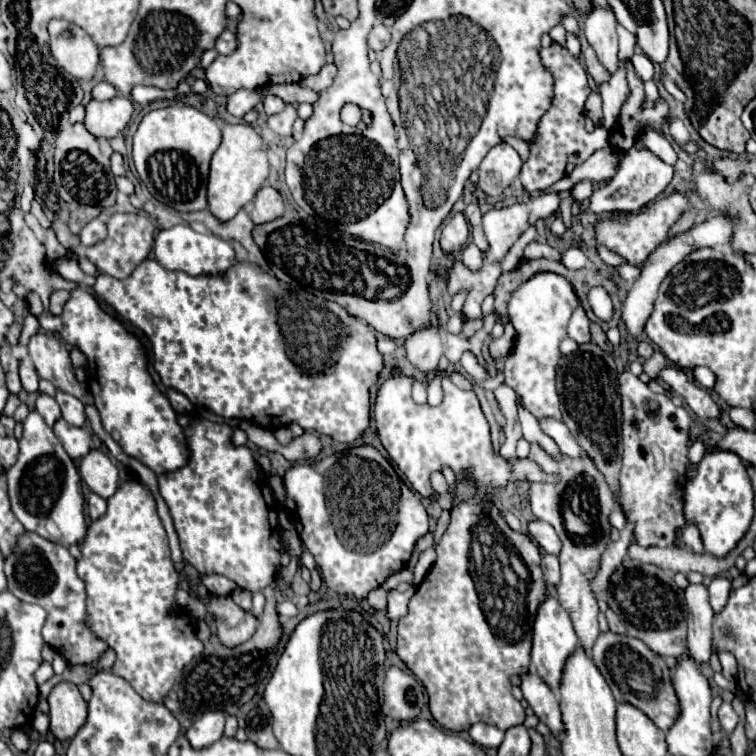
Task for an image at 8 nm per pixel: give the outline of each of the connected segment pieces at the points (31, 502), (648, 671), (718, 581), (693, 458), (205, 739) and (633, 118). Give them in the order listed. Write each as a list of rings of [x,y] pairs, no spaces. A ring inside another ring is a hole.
[[[31,412],[25,418],[19,446],[21,452],[15,466],[7,470],[7,494],[13,514],[25,530],[37,532],[51,542],[61,546],[79,544],[87,532],[87,524],[83,514],[81,478],[73,460],[59,444],[53,428],[49,428],[37,412]]]
[[[601,632],[593,646],[593,664],[603,672],[617,702],[631,704],[647,714],[657,728],[667,732],[679,716],[679,700],[675,696],[669,668],[661,656],[651,652],[643,640],[635,640],[627,634]]]
[[[717,576],[711,586],[709,586],[709,598],[711,598],[711,608],[715,614],[719,614],[725,604],[727,604],[727,596],[731,592],[731,580],[727,580],[725,576]]]
[[[697,440],[697,442],[689,448],[689,462],[691,462],[691,468],[689,468],[689,474],[687,474],[687,476],[695,476],[695,468],[697,468],[699,460],[703,458],[703,450],[705,450],[705,446],[703,446],[701,440]]]
[[[205,712],[203,718],[195,720],[185,736],[191,744],[191,748],[201,750],[211,746],[213,742],[217,742],[223,736],[223,726],[225,726],[225,714],[223,712]]]
[[[627,62],[627,80],[631,88],[629,100],[623,104],[619,120],[609,132],[609,142],[621,156],[627,150],[631,150],[637,134],[645,126],[653,126],[657,132],[663,132],[663,126],[667,124],[667,116],[669,116],[669,104],[665,100],[657,100],[653,108],[641,108],[641,102],[645,98],[643,82],[635,76],[631,62]]]

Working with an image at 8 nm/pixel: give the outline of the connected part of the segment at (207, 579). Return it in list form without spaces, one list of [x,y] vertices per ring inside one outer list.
[[[213,574],[213,576],[203,576],[203,584],[207,586],[207,590],[209,590],[213,596],[229,596],[229,594],[237,588],[235,582],[231,582],[231,580],[225,578],[225,576],[217,576],[217,574]]]

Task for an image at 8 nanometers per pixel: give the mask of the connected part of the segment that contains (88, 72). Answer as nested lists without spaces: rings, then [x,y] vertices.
[[[51,20],[49,26],[51,54],[69,74],[79,80],[91,80],[99,64],[99,48],[83,28],[67,20]]]

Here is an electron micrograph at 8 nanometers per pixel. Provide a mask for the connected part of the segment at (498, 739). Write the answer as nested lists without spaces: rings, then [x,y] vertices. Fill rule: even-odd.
[[[479,722],[479,724],[473,724],[473,726],[469,728],[469,736],[471,736],[471,740],[473,740],[475,744],[479,744],[479,746],[483,746],[483,748],[497,748],[497,746],[503,742],[505,732],[499,730],[497,726]]]

